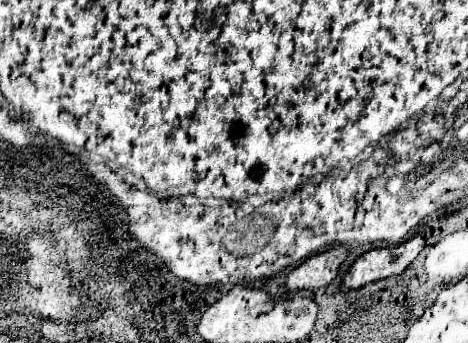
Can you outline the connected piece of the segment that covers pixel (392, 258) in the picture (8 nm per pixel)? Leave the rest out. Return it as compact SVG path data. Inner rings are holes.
M418 234L398 246L386 246L386 248L376 248L366 252L350 266L348 274L342 280L342 290L360 288L364 284L384 280L388 276L396 276L404 272L424 246L426 246L426 240L424 236Z

